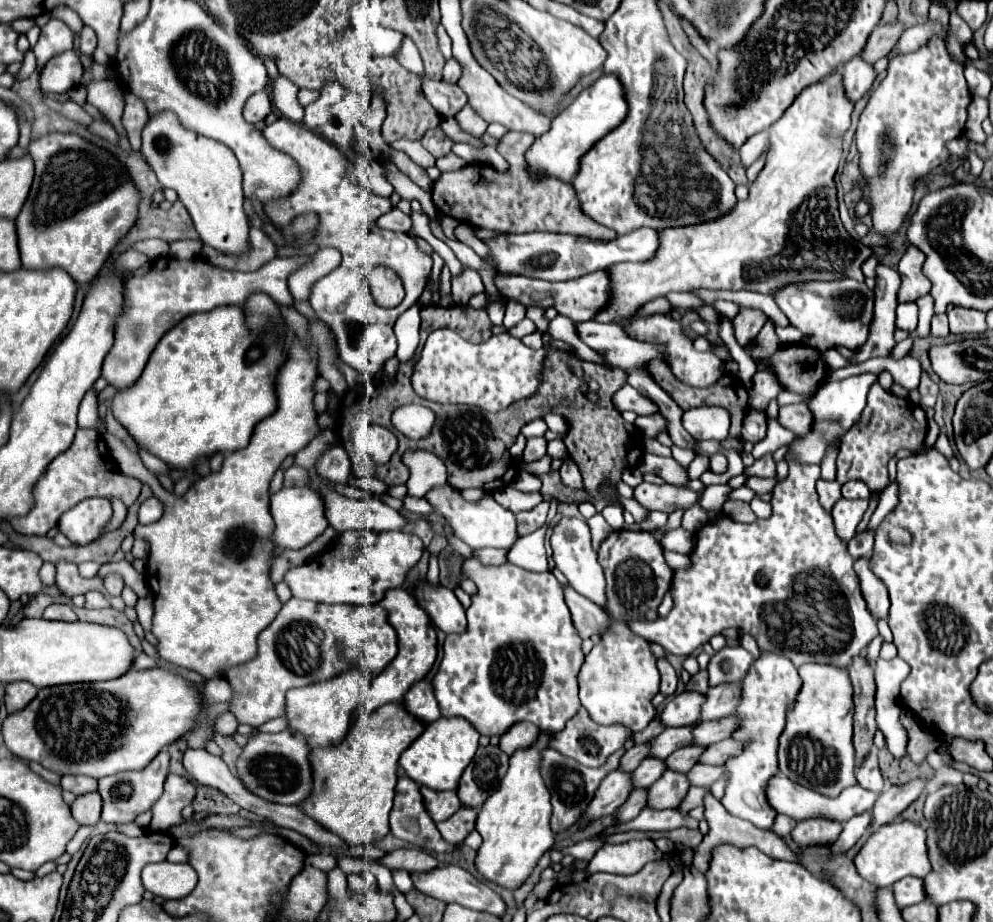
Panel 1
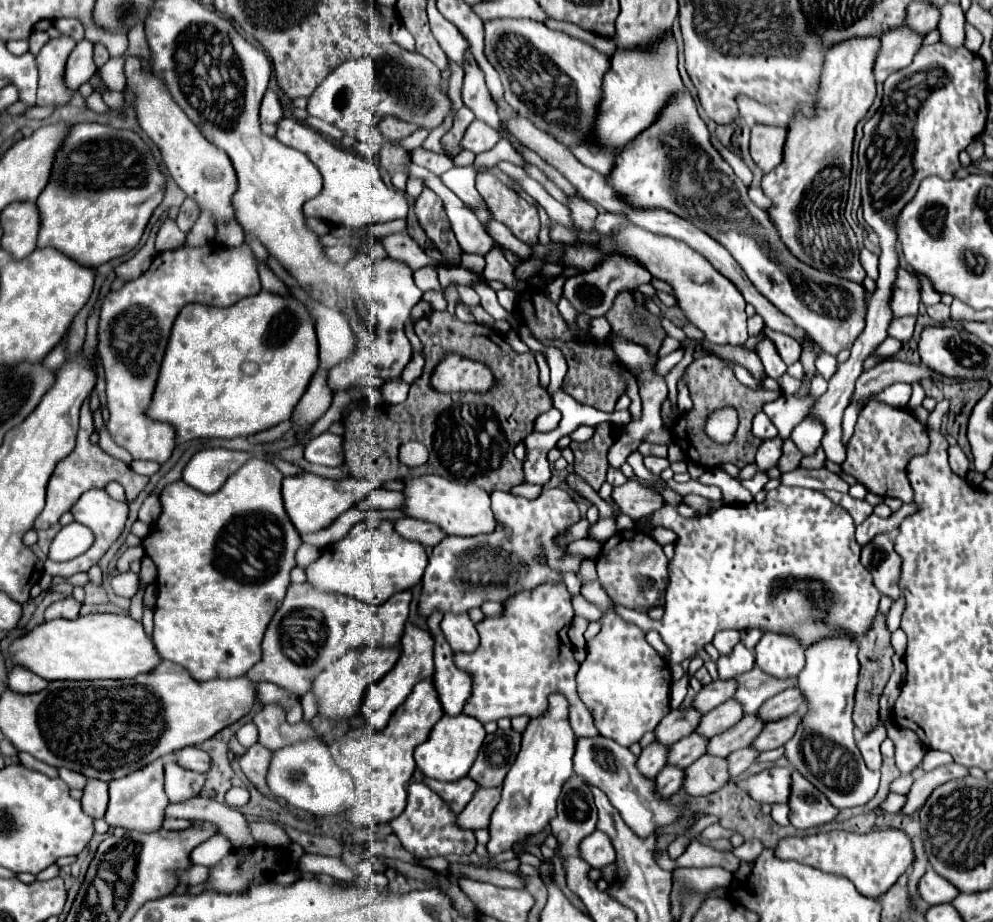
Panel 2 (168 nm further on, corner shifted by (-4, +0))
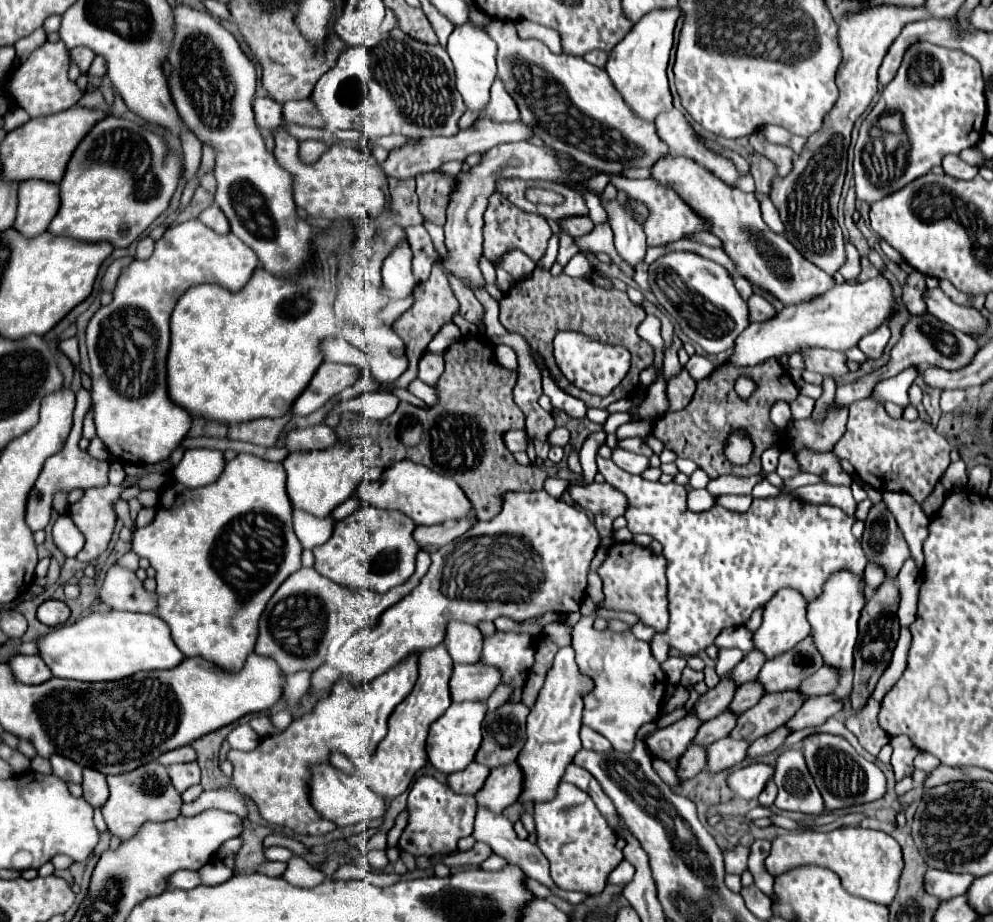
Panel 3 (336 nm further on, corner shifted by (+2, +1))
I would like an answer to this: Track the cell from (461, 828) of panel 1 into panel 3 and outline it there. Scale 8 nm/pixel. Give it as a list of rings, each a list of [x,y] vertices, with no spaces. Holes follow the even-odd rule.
[[[517,761],[501,765],[491,771],[483,789],[475,795],[477,805],[491,807],[491,811],[501,813],[505,807],[513,805],[523,791],[523,771]]]

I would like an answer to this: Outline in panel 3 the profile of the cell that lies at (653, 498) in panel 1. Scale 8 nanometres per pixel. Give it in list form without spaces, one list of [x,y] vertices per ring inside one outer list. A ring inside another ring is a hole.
[[[595,481],[591,485],[569,485],[567,491],[577,505],[581,505],[587,511],[593,511],[599,535],[617,543],[613,537],[611,523],[627,509],[623,493],[615,491],[607,483],[595,483]]]

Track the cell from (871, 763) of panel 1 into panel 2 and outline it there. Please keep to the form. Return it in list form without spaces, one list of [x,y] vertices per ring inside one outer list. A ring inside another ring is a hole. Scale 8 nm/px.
[[[879,724],[873,732],[869,732],[867,736],[863,736],[857,746],[863,754],[863,760],[867,764],[869,770],[881,770],[881,752],[879,752],[879,744],[885,740],[885,728]]]

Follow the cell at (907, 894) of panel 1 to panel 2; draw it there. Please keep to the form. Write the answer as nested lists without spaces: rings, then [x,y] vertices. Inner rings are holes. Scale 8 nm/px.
[[[927,870],[919,884],[917,884],[917,890],[919,890],[919,896],[929,904],[945,904],[945,902],[951,902],[959,892],[957,888],[953,888],[953,884],[949,884],[945,878],[937,876],[937,872],[933,870]]]

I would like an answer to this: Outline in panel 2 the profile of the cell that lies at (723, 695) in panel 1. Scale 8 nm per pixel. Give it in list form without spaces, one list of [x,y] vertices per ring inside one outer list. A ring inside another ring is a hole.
[[[757,666],[751,672],[745,672],[735,678],[737,680],[737,690],[733,694],[733,700],[741,704],[745,714],[753,714],[769,696],[775,696],[777,692],[795,686],[797,680],[769,680]]]

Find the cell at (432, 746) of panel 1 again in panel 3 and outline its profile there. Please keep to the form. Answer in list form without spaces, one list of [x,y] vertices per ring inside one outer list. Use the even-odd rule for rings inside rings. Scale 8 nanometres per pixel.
[[[463,701],[463,703],[451,703],[451,707],[431,725],[429,739],[427,739],[427,755],[435,769],[443,773],[455,773],[465,769],[473,759],[481,745],[481,721],[487,713],[485,701]]]

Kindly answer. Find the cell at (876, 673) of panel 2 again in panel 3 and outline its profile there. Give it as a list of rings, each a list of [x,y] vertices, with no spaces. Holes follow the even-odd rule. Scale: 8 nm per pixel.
[[[885,577],[885,581],[877,587],[875,595],[867,601],[865,609],[861,611],[859,619],[859,639],[855,645],[855,681],[853,681],[853,691],[851,691],[851,703],[853,709],[857,711],[871,695],[875,683],[879,681],[881,673],[887,669],[895,643],[899,639],[899,587],[897,579]]]

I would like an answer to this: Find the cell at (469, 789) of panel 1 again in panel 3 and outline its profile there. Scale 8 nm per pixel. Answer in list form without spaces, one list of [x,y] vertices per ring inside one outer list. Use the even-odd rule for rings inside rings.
[[[503,703],[495,713],[487,713],[483,721],[483,743],[475,761],[495,769],[517,759],[525,745],[525,721],[529,707],[519,703]]]

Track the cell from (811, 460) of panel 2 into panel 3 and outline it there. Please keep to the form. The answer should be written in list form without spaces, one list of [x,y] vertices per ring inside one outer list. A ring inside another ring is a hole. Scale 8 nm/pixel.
[[[913,315],[901,329],[901,339],[897,341],[897,345],[891,349],[891,361],[887,365],[883,365],[881,369],[873,371],[871,375],[865,375],[861,377],[859,381],[851,383],[851,385],[841,385],[837,387],[837,403],[847,403],[851,405],[853,401],[857,399],[863,399],[863,397],[869,397],[875,389],[875,385],[883,379],[889,379],[889,377],[895,377],[899,375],[903,369],[911,367],[911,365],[919,365],[919,367],[941,367],[941,369],[947,369],[947,371],[955,371],[959,367],[965,367],[967,363],[971,363],[973,355],[977,351],[977,343],[965,335],[963,331],[955,331],[953,327],[947,327],[947,323],[935,319],[933,315]]]

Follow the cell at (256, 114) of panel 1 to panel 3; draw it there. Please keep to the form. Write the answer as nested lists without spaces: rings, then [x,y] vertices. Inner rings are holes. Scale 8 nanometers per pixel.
[[[257,97],[253,101],[253,111],[255,111],[255,121],[259,127],[277,129],[283,125],[281,105],[277,101],[273,101],[271,97]]]

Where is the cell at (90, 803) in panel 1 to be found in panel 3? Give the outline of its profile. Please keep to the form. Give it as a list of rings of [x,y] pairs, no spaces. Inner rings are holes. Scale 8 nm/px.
[[[87,767],[83,769],[83,799],[91,803],[93,807],[101,807],[109,797],[109,787],[105,781],[105,775]]]

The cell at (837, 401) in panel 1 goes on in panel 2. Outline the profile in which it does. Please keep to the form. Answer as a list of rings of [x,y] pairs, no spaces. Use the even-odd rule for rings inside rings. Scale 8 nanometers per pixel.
[[[885,360],[881,364],[877,364],[875,368],[871,370],[865,370],[859,378],[857,378],[857,384],[855,384],[855,392],[851,396],[851,402],[869,402],[873,396],[877,396],[883,388],[895,384],[895,382],[915,382],[915,380],[923,380],[923,378],[941,378],[945,380],[943,376],[939,376],[937,372],[925,368],[925,366],[915,366],[915,364],[905,364],[905,362],[899,362],[899,360]]]

